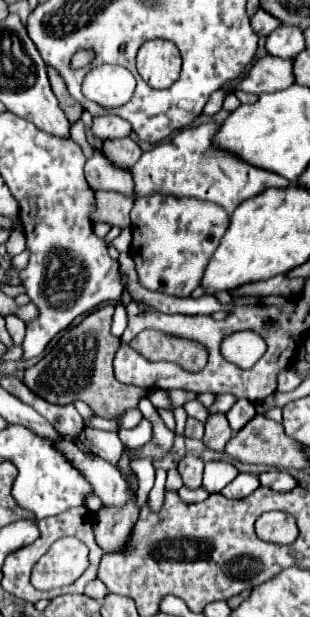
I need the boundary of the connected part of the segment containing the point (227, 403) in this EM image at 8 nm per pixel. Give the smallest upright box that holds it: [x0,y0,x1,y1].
[209,394,237,414]

